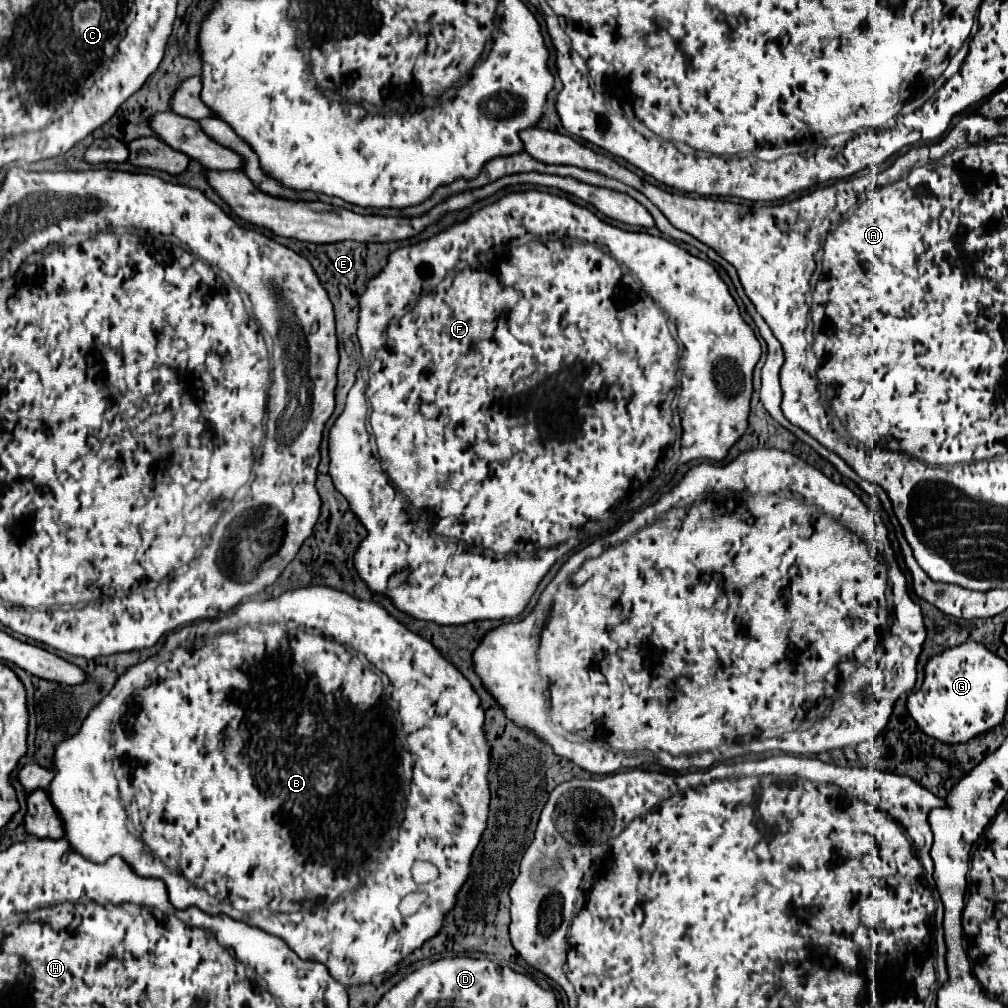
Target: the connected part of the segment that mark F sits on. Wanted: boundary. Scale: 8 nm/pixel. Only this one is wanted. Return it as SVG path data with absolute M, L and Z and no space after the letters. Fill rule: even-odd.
M537 190L505 194L501 200L473 212L467 220L449 226L447 230L427 240L393 250L389 254L385 268L369 280L365 292L359 298L357 336L359 336L363 356L365 358L369 354L375 356L375 360L369 366L369 384L365 384L361 374L357 376L357 386L353 386L347 396L345 414L341 414L335 420L329 434L329 456L331 456L329 472L331 472L333 484L347 498L349 508L359 518L359 522L367 528L367 536L361 540L361 544L355 550L353 564L355 564L357 574L361 576L361 580L367 584L367 588L373 594L389 596L397 610L417 620L437 622L441 626L459 626L459 624L469 624L475 620L517 618L529 604L533 592L537 590L539 582L545 578L549 568L557 559L571 552L579 544L578 537L573 536L577 536L577 532L591 520L611 518L613 508L619 506L627 498L627 490L629 490L629 496L633 496L635 490L651 482L655 468L659 472L663 470L659 466L659 460L665 454L663 450L675 442L675 432L671 428L671 420L673 420L671 402L675 398L675 386L679 380L677 375L679 364L683 372L681 394L679 394L683 448L681 448L679 463L687 464L691 460L721 462L727 456L729 448L747 430L749 402L753 394L753 370L761 358L761 344L755 338L755 332L751 330L749 324L745 324L745 320L739 314L737 302L729 294L727 284L721 280L719 272L707 260L701 260L689 254L685 248L661 236L653 236L647 232L629 232L629 230L611 226L599 220L591 210L577 206L567 198L561 198L549 192L537 192ZM631 272L639 280L643 280L645 288L651 290L653 298L641 288L641 284L633 278ZM663 312L667 312L669 320L677 326L677 340L683 350L681 360L678 354L679 345L670 334L667 316ZM591 368L599 370L599 400L589 400L589 394L581 392L583 374L589 372ZM367 398L371 402L369 424L377 442L381 464L371 454L371 446L369 446ZM409 506L415 508L417 514L423 514L423 512L429 514L431 518L427 522L429 526L421 522L413 524L409 520Z

